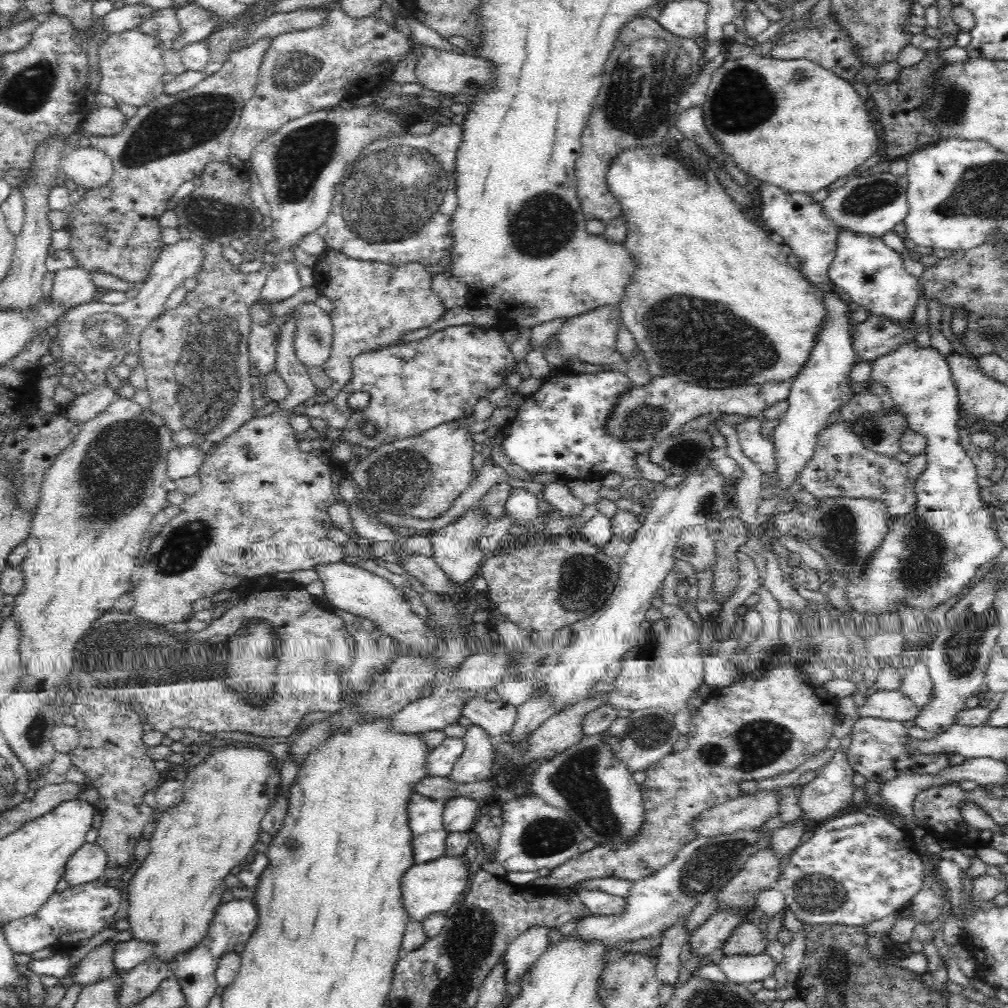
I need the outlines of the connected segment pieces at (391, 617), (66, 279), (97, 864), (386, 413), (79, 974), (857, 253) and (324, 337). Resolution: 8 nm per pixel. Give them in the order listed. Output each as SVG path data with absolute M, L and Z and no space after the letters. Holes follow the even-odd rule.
M343 560L331 564L316 565L314 568L317 577L322 581L324 595L321 602L328 608L340 609L348 616L364 617L366 628L384 630L386 635L398 640L398 644L410 654L426 654L430 646L436 646L433 630L420 620L411 609L411 604L404 591L388 579L374 576L362 568L352 566Z
M68 268L55 273L50 298L56 304L78 306L92 300L96 284L82 268Z
M84 843L65 864L64 878L69 886L83 885L102 879L109 860L106 853L96 843Z
M476 324L450 326L431 333L424 340L414 344L392 345L379 351L366 351L356 356L351 362L351 379L333 398L334 407L347 420L346 426L341 430L340 439L365 453L395 440L418 436L430 428L472 414L474 404L502 384L498 376L517 364L514 354L508 347L510 343L502 337L502 329L500 326L482 327ZM359 390L368 392L371 396L370 406L364 412L355 412L348 408L346 403L346 398L352 392ZM369 423L372 423L373 434L365 434L363 431Z
M108 940L90 950L85 958L75 965L76 974L72 976L73 982L86 986L108 978L115 970L114 950L117 944L118 942Z
M839 230L836 234L836 252L828 277L836 286L851 296L854 307L865 309L870 316L908 322L918 302L919 280L908 274L905 259L885 244L883 238L859 234L853 230Z
M302 302L294 307L296 331L292 345L296 359L304 367L320 367L330 358L334 325L331 316L315 303Z

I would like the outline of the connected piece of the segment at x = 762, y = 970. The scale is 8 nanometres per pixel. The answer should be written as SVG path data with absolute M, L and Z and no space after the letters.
M764 952L756 956L725 957L719 967L732 982L749 985L773 976L776 963L770 953Z

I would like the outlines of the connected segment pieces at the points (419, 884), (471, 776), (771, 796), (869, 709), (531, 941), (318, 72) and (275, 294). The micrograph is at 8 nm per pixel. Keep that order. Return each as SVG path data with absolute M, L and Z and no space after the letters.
M465 854L460 856L444 855L430 862L412 865L401 878L403 907L410 921L423 921L432 912L445 912L460 900L462 892L468 888L470 862Z
M470 724L462 737L465 743L462 758L456 761L449 779L454 782L489 780L495 761L495 740L481 726Z
M764 790L711 806L692 822L692 833L706 838L732 834L736 830L758 829L776 814L779 814L778 795L772 790Z
M876 690L857 708L858 718L882 718L898 722L914 720L919 708L900 690Z
M530 926L524 930L516 940L512 941L503 954L505 964L505 980L518 982L518 976L522 976L536 960L538 956L548 948L549 936L553 928L550 926Z
M335 6L329 8L325 25L279 34L264 55L254 96L244 105L238 127L229 142L229 154L241 162L248 161L252 150L275 134L286 122L314 110L324 110L373 97L378 86L389 79L398 60L404 58L410 48L413 46L408 42L408 38L402 36L398 29L382 23L382 19L374 15L363 19L350 18Z
M292 258L291 262L284 262L274 266L266 277L266 284L260 291L259 298L264 302L278 302L294 296L302 287L298 267Z

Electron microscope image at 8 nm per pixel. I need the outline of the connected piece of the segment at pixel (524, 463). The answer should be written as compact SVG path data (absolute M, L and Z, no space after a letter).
M622 368L619 372L572 373L568 375L572 375L572 378L568 378L568 382L564 382L564 384L550 384L550 375L545 376L544 378L541 378L541 383L538 386L537 391L524 397L524 404L520 407L520 410L518 410L516 418L513 418L513 420L506 425L508 432L506 432L506 438L504 438L502 450L506 452L506 456L508 456L514 464L522 466L526 472L532 472L532 474L553 474L558 476L558 480L564 482L574 479L584 481L601 480L601 478L610 472L617 472L624 479L636 478L636 476L638 476L635 468L637 452L632 450L629 446L626 446L619 438L617 438L617 436L611 436L611 434L605 429L606 421L609 416L612 416L617 401L620 396L628 390L628 382L630 380L626 378L624 368Z

